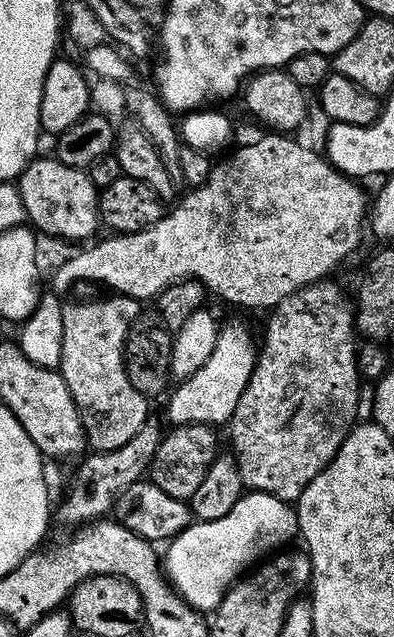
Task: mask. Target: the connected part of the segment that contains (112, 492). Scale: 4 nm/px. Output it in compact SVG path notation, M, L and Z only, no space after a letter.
M151 414L141 426L141 430L137 430L137 434L133 434L133 438L125 442L125 446L108 452L92 451L91 456L84 455L78 461L79 469L76 470L71 489L67 492L67 501L60 508L58 505L57 520L63 524L71 524L70 526L82 526L106 517L114 509L118 496L130 484L135 484L148 475L151 459L164 435L165 428L159 425L155 414Z

